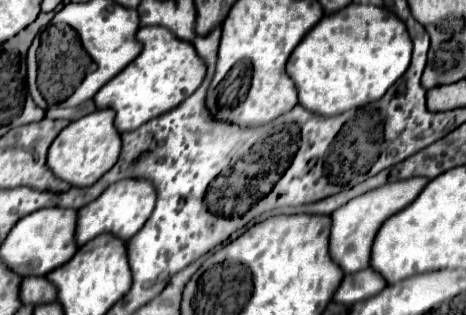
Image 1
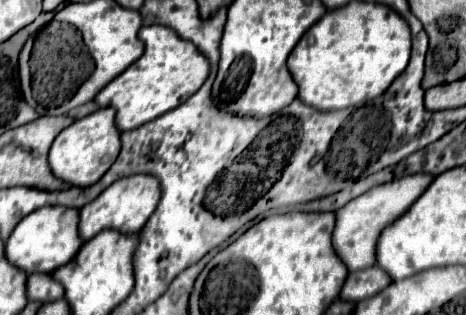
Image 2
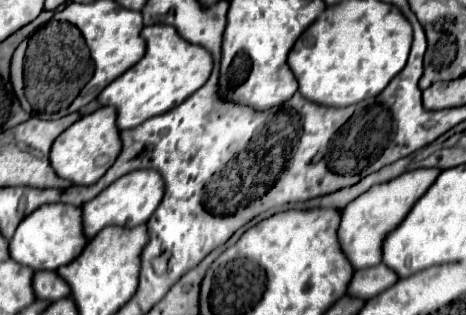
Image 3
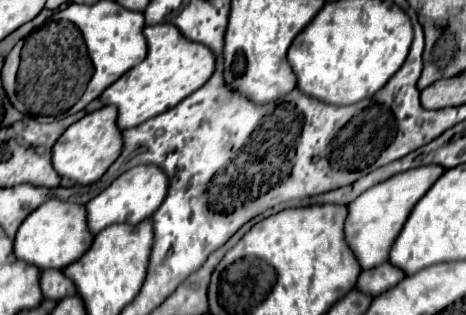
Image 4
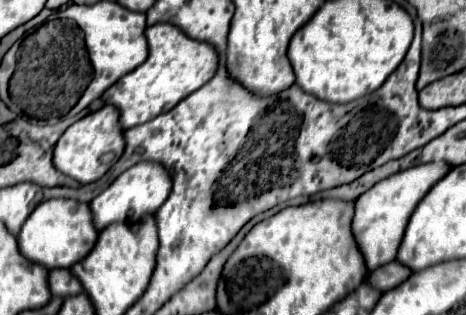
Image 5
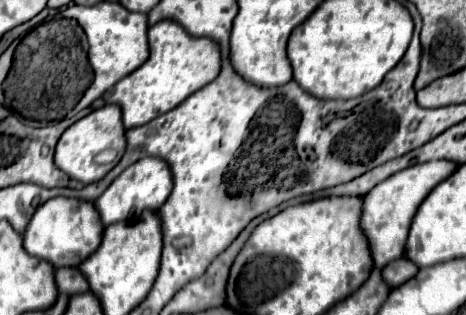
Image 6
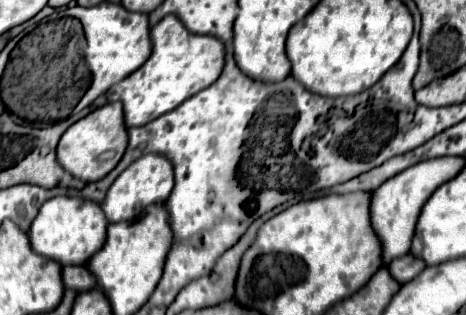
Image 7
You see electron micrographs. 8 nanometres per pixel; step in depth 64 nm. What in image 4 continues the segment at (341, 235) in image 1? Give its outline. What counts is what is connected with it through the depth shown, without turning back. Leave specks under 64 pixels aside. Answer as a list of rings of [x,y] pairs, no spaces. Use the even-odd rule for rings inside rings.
[[[438,164],[412,168],[408,172],[396,174],[390,180],[384,180],[384,182],[372,186],[364,194],[360,194],[352,204],[348,204],[350,212],[348,212],[346,228],[344,228],[346,242],[352,248],[352,252],[356,254],[356,258],[364,270],[376,268],[376,266],[388,262],[390,248],[396,242],[396,236],[400,234],[404,222],[408,220],[412,208],[442,174],[444,174],[444,168],[440,168]]]

